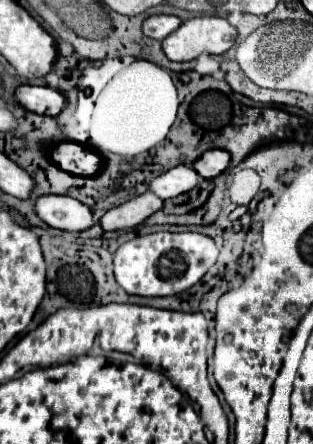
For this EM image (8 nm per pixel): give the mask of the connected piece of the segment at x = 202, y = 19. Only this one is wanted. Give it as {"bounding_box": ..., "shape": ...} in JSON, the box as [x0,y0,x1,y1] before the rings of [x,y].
{"bounding_box":[162,16,236,62],"shape":[[[198,16],[198,18],[182,22],[180,28],[172,32],[172,36],[166,36],[166,40],[162,42],[162,50],[174,62],[188,62],[198,58],[200,54],[224,54],[226,50],[234,46],[234,42],[236,42],[236,30],[228,24],[226,18]]]}

